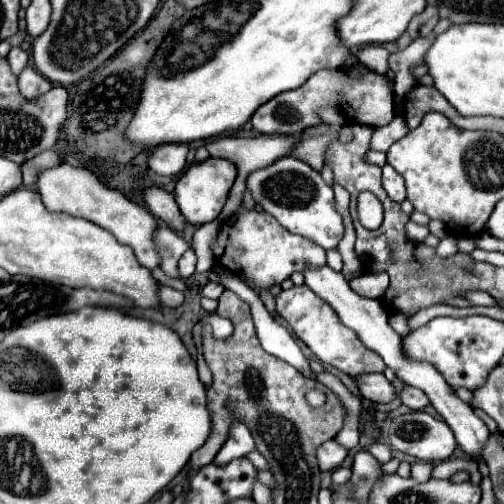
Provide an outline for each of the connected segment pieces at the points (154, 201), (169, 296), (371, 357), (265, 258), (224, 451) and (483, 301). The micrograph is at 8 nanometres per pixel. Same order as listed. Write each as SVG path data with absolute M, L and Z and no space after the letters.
M147 188L145 190L145 202L149 206L149 212L155 218L161 218L171 230L175 230L175 232L185 230L185 218L181 214L181 210L177 208L173 194L169 194L161 188Z
M159 284L159 288L157 288L157 296L159 296L161 304L165 304L169 308L177 308L183 304L183 294L169 286L163 286L163 284Z
M301 284L301 286L293 286L289 290L281 290L277 296L277 312L293 328L297 338L301 338L321 362L325 362L349 376L385 370L383 360L375 352L369 352L369 348L365 348L359 342L359 338L353 334L353 330L341 324L335 310L325 300L315 296L309 286Z
M239 208L223 224L211 249L215 262L219 262L225 270L243 274L247 280L255 282L263 290L267 290L271 284L281 284L293 272L303 272L305 264L325 264L325 250L321 246L281 228L281 224L277 224L277 220L273 220L273 216L269 216L267 212L255 212L245 208Z
M235 420L229 428L229 436L227 436L225 444L221 446L221 450L215 456L215 464L221 466L221 464L227 464L235 458L243 458L251 450L255 450L255 442L253 442L249 428L245 424L241 424L239 420Z
M465 292L461 296L473 306L497 306L495 298L491 294L487 294L487 292Z

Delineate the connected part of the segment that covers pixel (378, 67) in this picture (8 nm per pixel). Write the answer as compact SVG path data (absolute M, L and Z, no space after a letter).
M365 46L356 55L361 64L377 74L385 74L389 70L389 52L383 46Z

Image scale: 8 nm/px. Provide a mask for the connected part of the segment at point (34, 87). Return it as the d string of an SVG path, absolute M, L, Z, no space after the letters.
M27 66L21 76L19 76L19 90L27 100L37 100L39 96L43 96L45 92L49 92L51 82L45 80L35 68Z

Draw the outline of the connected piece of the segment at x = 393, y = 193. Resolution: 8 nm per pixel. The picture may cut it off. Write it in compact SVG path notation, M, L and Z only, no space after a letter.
M389 164L383 166L383 188L385 188L385 192L389 194L389 198L393 202L399 202L401 204L405 200L405 180Z

